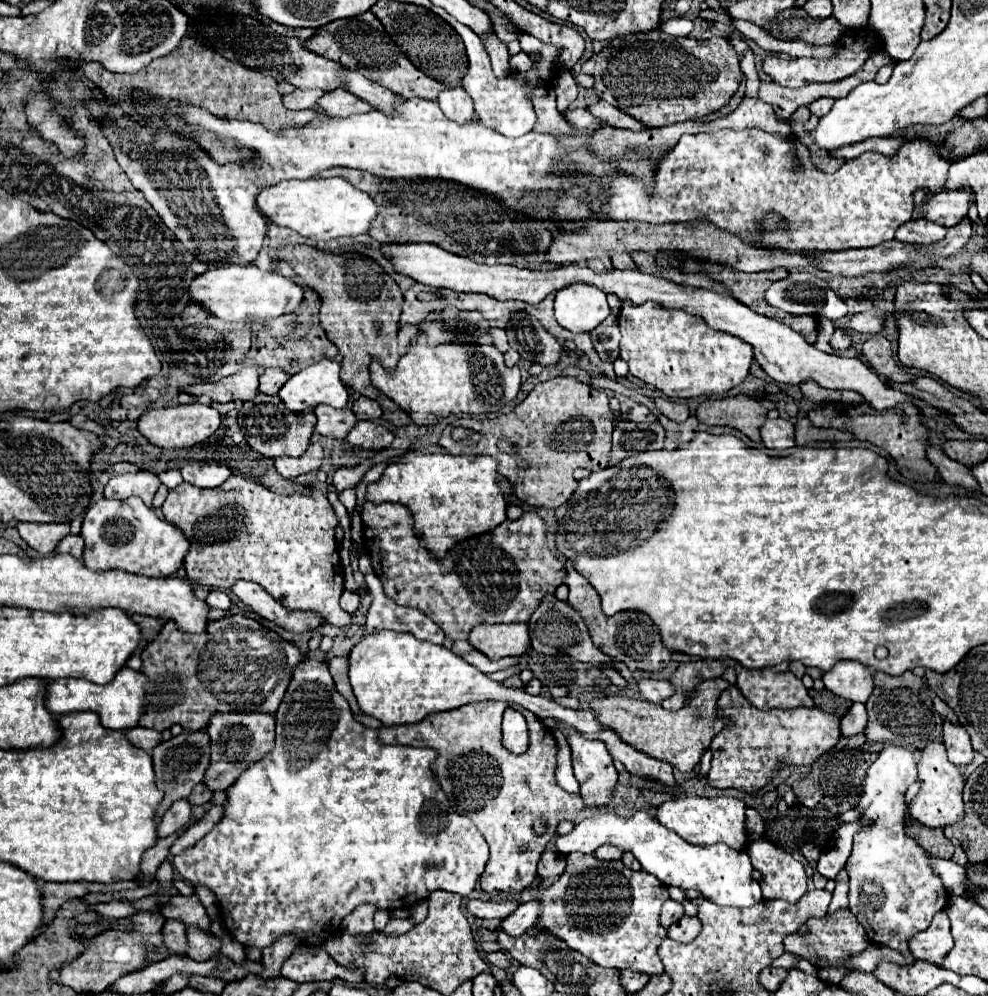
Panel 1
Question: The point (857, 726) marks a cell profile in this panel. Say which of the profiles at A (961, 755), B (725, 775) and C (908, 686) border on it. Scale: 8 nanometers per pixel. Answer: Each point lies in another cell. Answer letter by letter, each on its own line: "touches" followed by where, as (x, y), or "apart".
A: apart
B: touches (840, 727)
C: touches (866, 717)

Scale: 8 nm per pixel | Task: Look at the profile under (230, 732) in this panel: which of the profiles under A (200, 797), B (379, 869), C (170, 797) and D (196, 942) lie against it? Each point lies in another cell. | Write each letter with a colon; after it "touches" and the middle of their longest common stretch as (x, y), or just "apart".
A: touches (207, 786)
B: touches (261, 758)
C: touches (209, 754)
D: apart

